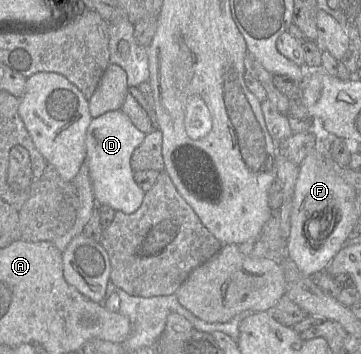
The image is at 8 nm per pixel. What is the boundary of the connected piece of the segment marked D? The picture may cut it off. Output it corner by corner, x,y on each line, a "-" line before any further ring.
121,110
109,111
92,118
85,137
85,161
88,164
97,205
107,205
125,214
132,214
140,207
145,192
134,180
131,156
145,136
146,134
138,130

